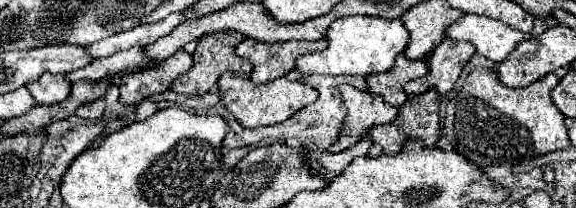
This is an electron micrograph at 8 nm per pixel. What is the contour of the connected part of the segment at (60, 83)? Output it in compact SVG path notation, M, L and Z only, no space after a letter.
M42 75L38 81L26 83L36 105L54 105L68 97L70 85L64 75Z

